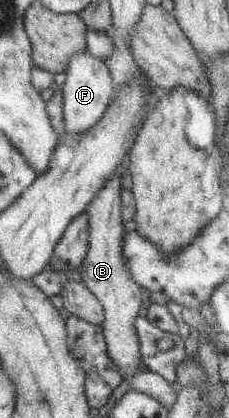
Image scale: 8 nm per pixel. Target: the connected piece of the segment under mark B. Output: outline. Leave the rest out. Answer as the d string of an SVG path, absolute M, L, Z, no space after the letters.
M127 158L112 172L110 179L106 180L103 188L91 199L84 210L88 216L88 249L81 261L80 278L82 283L91 291L92 295L101 303L104 319L101 323L106 353L115 364L117 370L125 372L123 381L138 372L136 364L141 361L139 343L133 319L141 308L141 295L139 287L124 267L121 256L121 245L124 237L123 222L120 217L120 183L121 172L127 168Z

